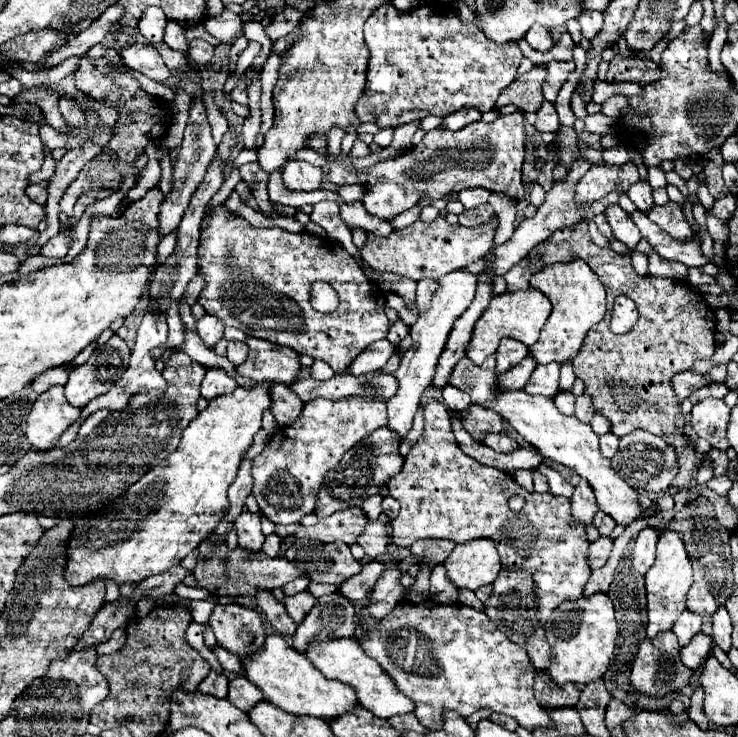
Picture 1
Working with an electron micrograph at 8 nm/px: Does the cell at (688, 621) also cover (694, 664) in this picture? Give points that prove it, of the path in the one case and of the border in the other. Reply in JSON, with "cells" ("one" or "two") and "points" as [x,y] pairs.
{"cells":"two","points":[[680,647],[685,647],[691,641],[691,638],[697,632],[701,631]]}

